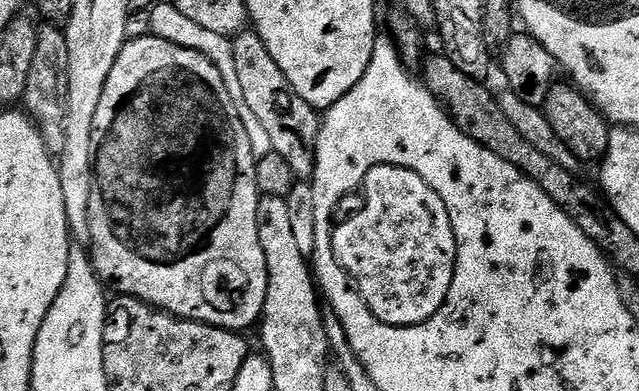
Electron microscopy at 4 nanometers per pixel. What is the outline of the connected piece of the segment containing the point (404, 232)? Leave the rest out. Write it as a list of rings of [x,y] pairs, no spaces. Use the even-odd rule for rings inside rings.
[[[376,165],[362,178],[364,206],[353,217],[337,224],[332,231],[334,255],[340,268],[348,272],[355,289],[360,292],[370,311],[387,325],[420,325],[429,321],[442,307],[454,279],[458,247],[446,203],[418,175],[397,165]]]

